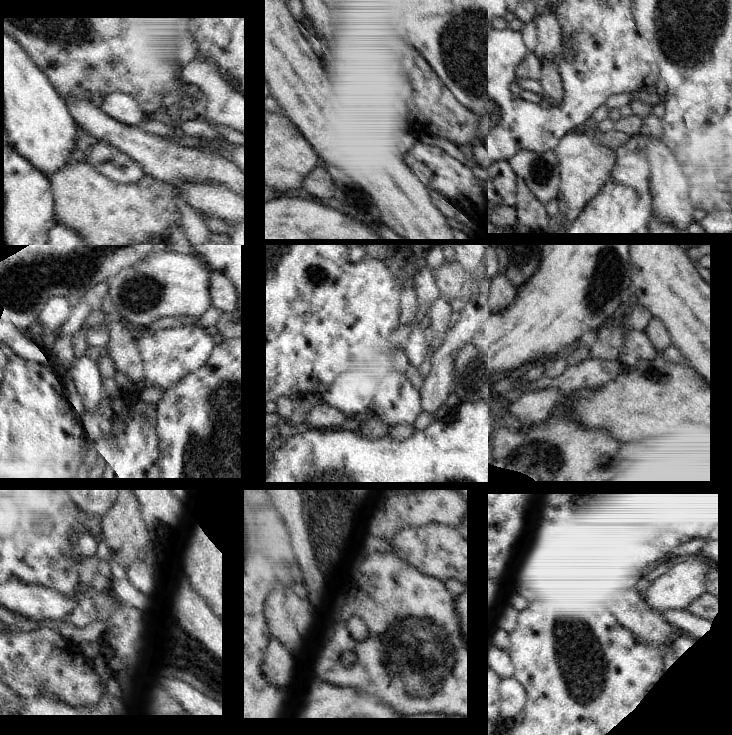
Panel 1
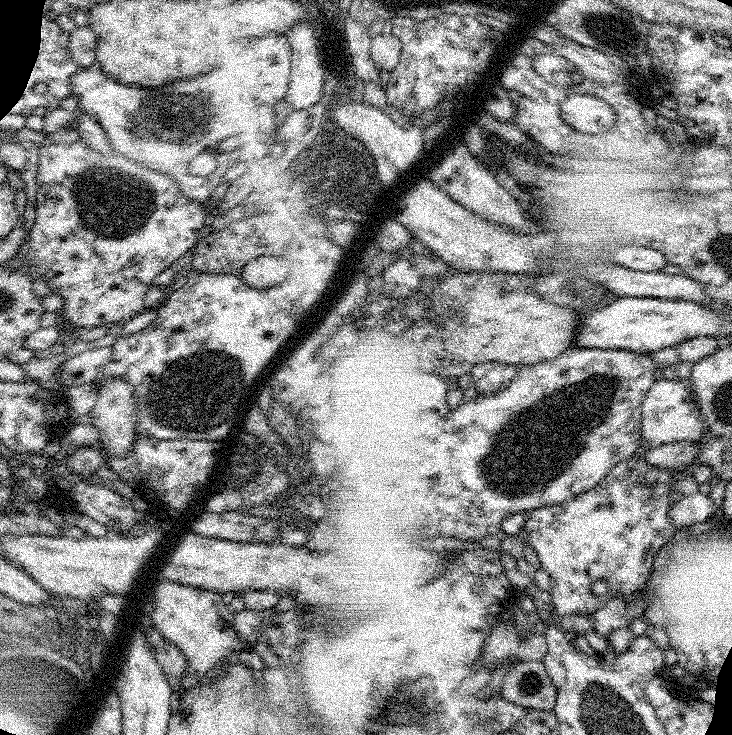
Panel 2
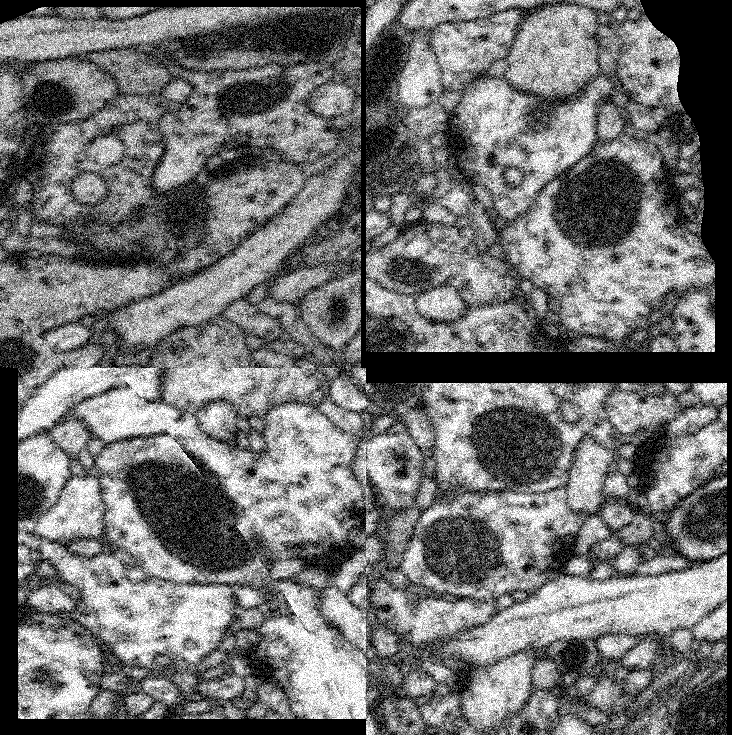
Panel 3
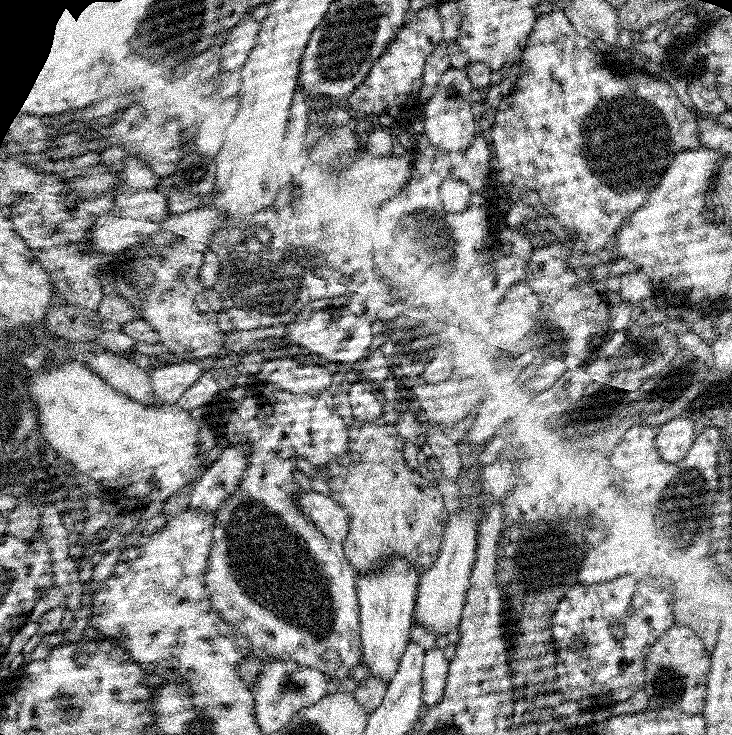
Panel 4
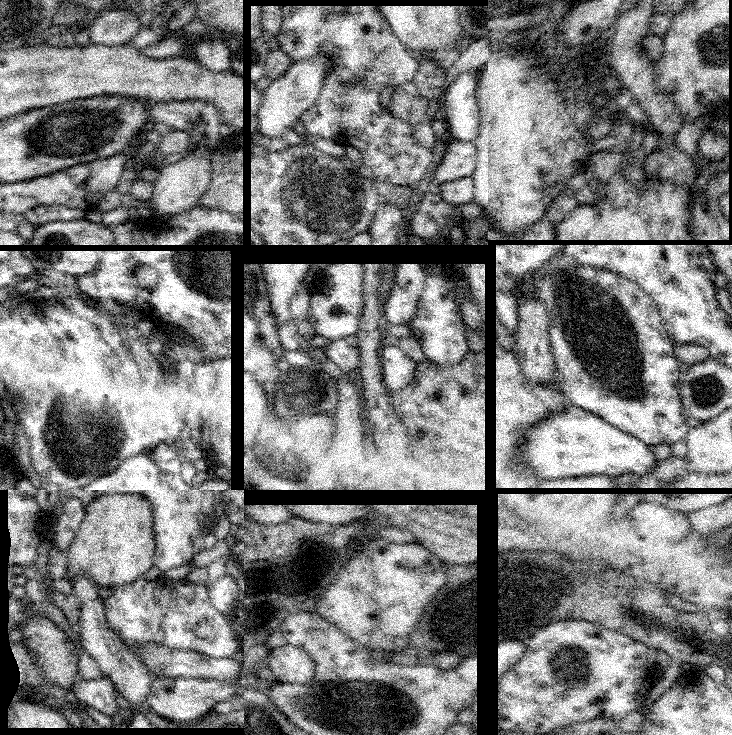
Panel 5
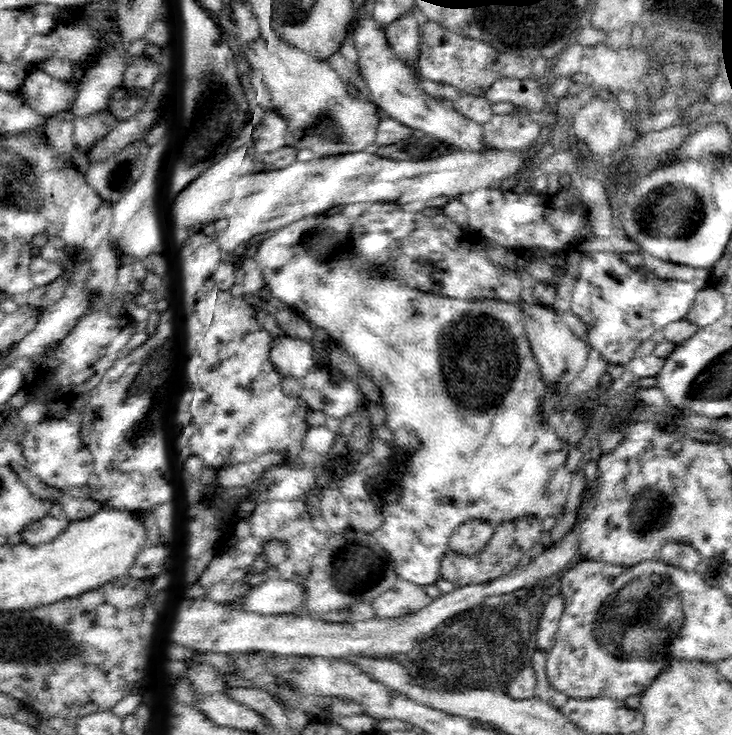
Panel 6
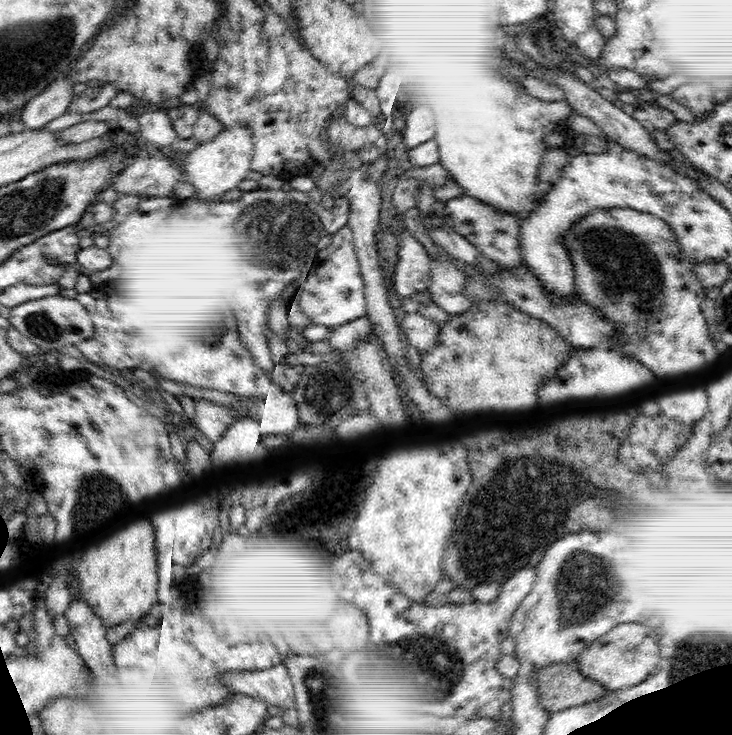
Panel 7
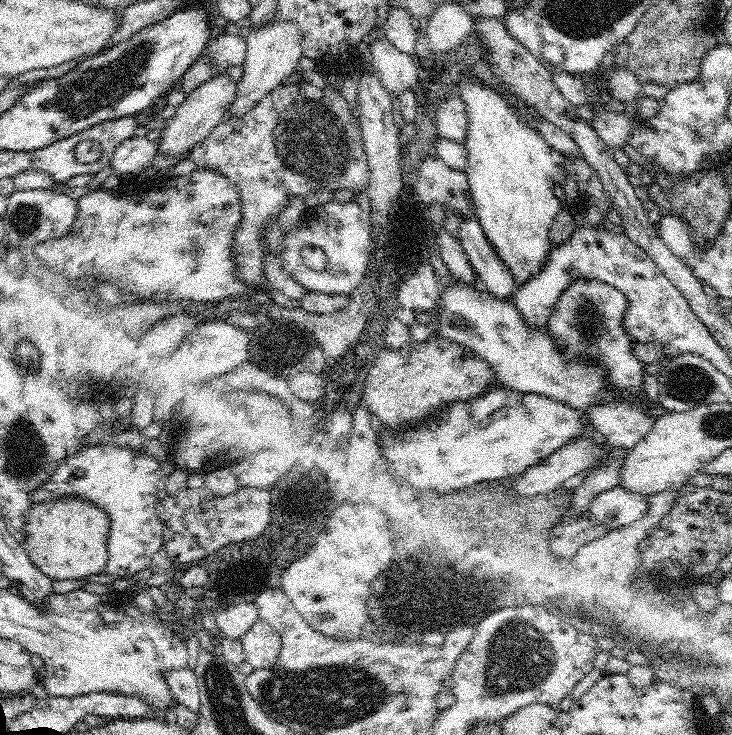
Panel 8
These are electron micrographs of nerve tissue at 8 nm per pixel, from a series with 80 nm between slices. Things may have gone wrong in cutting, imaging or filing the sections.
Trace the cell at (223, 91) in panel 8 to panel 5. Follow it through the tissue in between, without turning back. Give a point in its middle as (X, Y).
(181, 184)

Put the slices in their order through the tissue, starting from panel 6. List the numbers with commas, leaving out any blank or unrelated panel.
6, 1, 2, 3, 4, 5, 7, 8

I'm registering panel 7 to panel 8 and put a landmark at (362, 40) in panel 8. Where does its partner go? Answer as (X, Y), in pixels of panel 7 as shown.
(318, 134)

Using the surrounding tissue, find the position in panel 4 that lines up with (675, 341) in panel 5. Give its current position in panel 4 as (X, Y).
(248, 641)

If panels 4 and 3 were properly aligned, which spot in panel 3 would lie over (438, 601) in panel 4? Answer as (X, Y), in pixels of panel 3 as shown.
(131, 333)

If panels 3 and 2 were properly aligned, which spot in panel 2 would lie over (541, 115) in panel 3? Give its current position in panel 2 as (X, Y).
(169, 113)

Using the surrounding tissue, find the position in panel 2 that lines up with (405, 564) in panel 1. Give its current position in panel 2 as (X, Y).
(263, 99)

